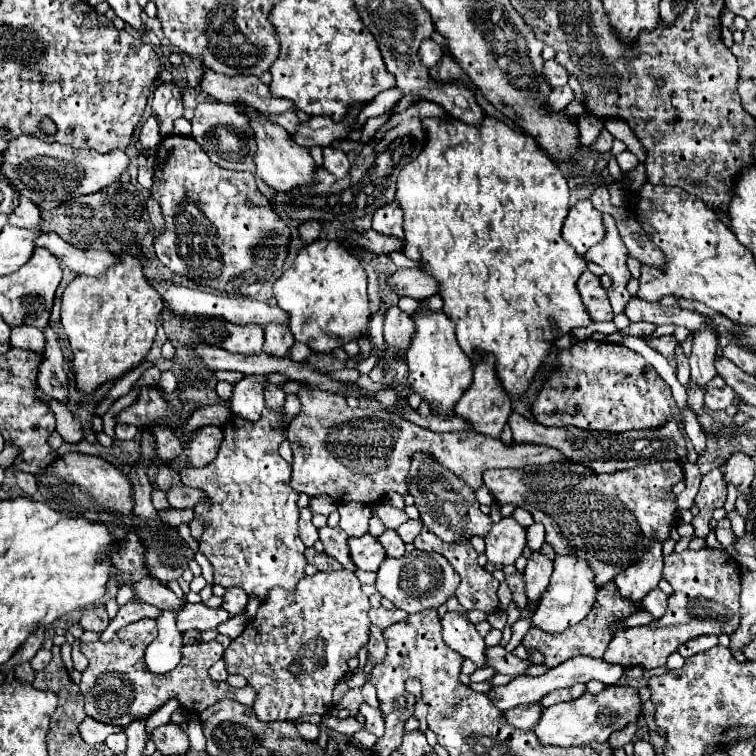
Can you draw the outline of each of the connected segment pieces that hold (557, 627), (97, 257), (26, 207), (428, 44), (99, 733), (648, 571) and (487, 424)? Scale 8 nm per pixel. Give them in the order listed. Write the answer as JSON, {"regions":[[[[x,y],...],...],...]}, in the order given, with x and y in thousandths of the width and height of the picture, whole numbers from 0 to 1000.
{"regions":[[[[735,734],[733,739],[733,758],[728,766],[725,779],[717,784],[714,800],[704,816],[704,827],[714,829],[725,837],[741,837],[754,827],[767,824],[786,803],[791,776],[786,771],[786,758],[783,750],[775,742],[767,742],[762,737],[746,737]]],[[[56,308],[48,316],[48,327],[63,327],[71,340],[77,340],[93,358],[103,364],[132,364],[156,345],[153,335],[101,329],[74,308]]],[[[26,261],[24,276],[13,284],[13,295],[24,300],[45,300],[53,295],[53,290],[56,290],[53,276],[48,276],[48,271],[34,261]]],[[[571,52],[558,54],[558,60],[553,65],[553,75],[563,89],[577,89],[579,81],[585,78],[585,62],[579,57],[574,57]]],[[[114,948],[108,956],[106,956],[106,972],[114,983],[124,985],[124,983],[138,983],[143,972],[148,970],[159,970],[161,964],[159,962],[151,962],[151,959],[132,956],[122,948]]],[[[868,716],[841,747],[833,747],[825,758],[815,763],[817,782],[825,792],[833,792],[839,800],[847,800],[852,787],[862,782],[876,766],[876,718]]],[[[638,470],[638,478],[624,480],[624,491],[627,491],[627,501],[624,509],[614,517],[614,525],[608,525],[608,530],[603,533],[603,546],[614,554],[619,554],[624,560],[624,567],[630,573],[640,573],[648,578],[659,578],[664,573],[664,565],[669,562],[677,538],[675,538],[675,525],[667,517],[656,488],[653,488],[653,472],[651,470]]]]}

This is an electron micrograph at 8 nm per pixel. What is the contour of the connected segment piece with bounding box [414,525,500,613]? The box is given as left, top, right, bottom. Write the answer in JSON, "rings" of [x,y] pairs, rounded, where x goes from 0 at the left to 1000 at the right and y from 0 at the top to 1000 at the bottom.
{"rings":[[[558,694],[556,708],[548,713],[548,724],[556,729],[577,729],[585,737],[590,737],[595,742],[595,747],[606,755],[606,761],[611,763],[606,779],[603,779],[603,790],[608,792],[608,798],[622,808],[622,806],[635,806],[640,811],[653,811],[661,806],[661,792],[659,792],[659,769],[651,763],[651,758],[646,758],[640,750],[632,747],[632,731],[627,729],[627,724],[622,721],[622,716],[603,716],[603,718],[590,718],[582,710],[577,710],[563,694]]]}

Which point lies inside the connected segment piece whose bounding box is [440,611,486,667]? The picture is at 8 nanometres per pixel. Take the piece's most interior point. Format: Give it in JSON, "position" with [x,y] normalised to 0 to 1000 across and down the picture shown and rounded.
{"position":[607,839]}

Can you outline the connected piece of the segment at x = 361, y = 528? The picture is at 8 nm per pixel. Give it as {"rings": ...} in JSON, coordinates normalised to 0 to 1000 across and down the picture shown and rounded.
{"rings":[[[463,663],[463,665],[452,665],[447,676],[450,676],[450,697],[463,710],[479,710],[487,705],[487,689],[492,684],[492,673],[487,668]]]}

